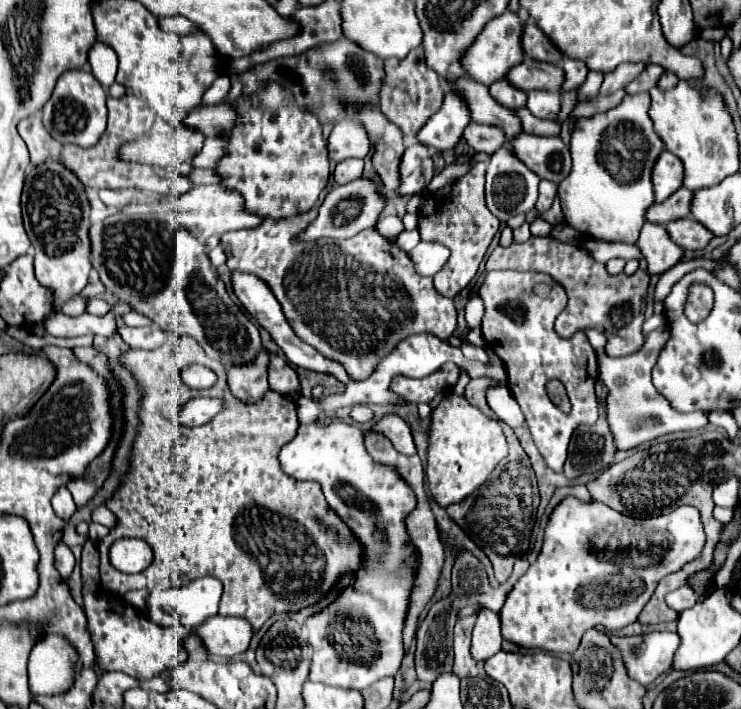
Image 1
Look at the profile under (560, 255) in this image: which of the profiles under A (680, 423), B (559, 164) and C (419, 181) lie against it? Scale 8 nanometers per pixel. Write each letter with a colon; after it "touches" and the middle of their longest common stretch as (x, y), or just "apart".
A: touches (627, 354)
B: apart
C: apart

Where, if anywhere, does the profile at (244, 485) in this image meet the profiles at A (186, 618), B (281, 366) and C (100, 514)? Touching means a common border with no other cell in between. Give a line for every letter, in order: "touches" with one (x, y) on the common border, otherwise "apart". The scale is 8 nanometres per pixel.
A: touches (222, 588)
B: touches (278, 391)
C: touches (114, 514)

